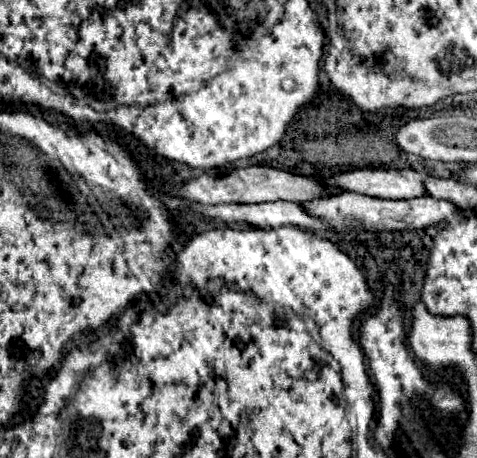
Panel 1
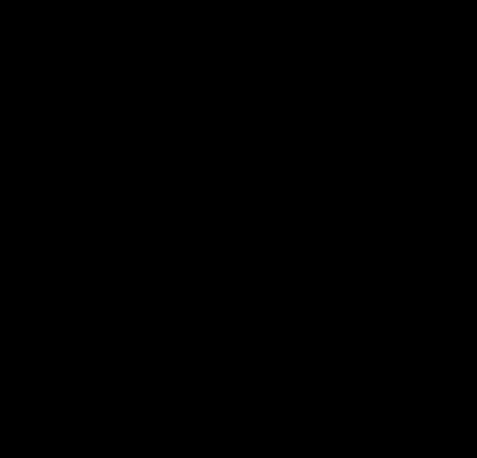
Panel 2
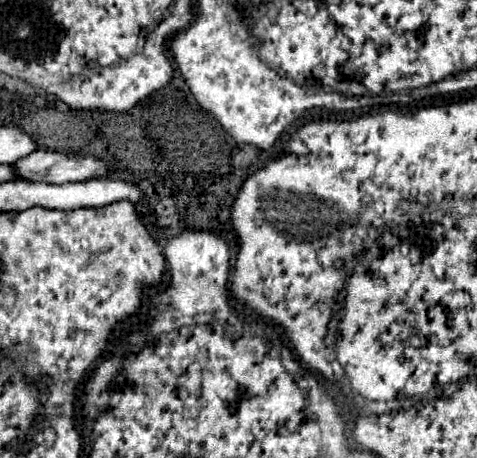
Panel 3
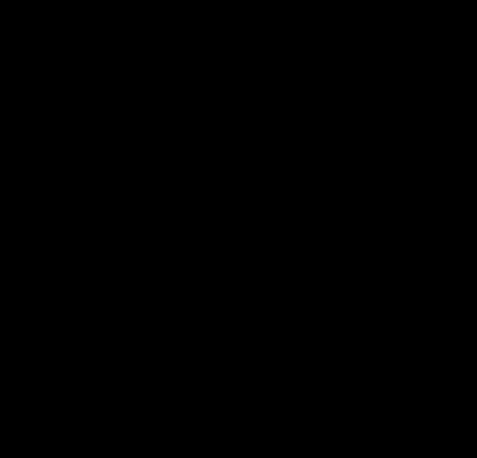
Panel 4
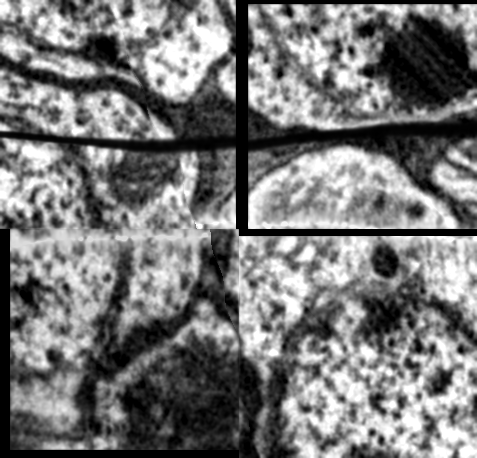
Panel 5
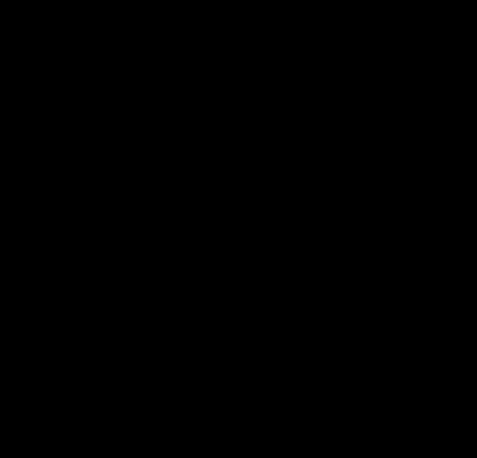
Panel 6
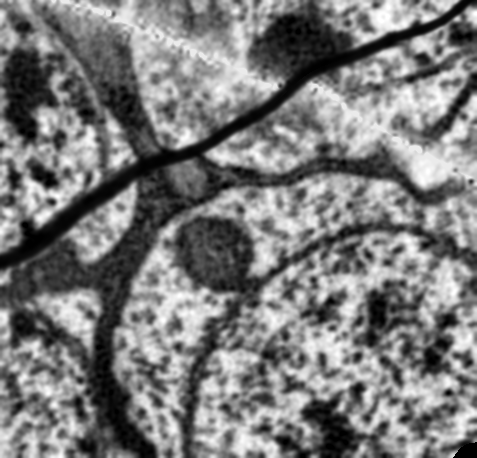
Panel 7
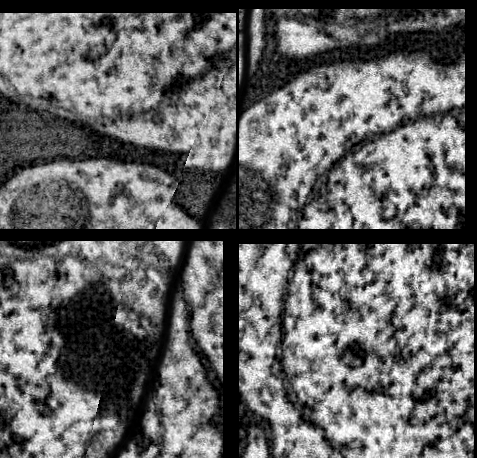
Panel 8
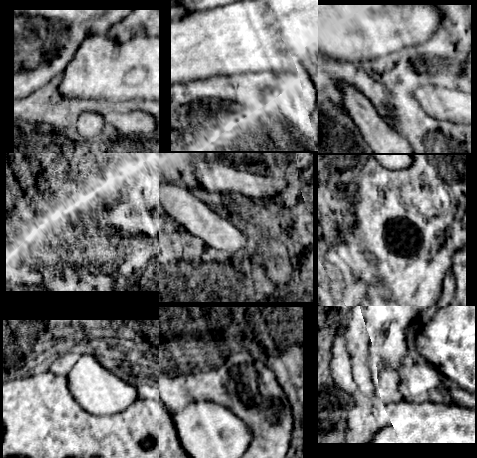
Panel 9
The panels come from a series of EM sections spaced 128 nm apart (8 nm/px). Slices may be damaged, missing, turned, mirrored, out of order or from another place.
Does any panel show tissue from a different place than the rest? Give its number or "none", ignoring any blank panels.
9

